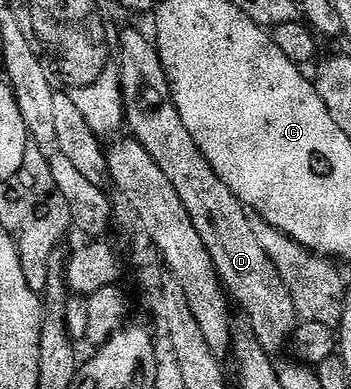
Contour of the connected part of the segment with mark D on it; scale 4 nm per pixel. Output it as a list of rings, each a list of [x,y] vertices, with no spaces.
[[[124,30],[120,35],[120,83],[122,84],[122,96],[124,97],[124,120],[126,130],[131,137],[136,139],[146,152],[150,152],[150,160],[162,168],[163,174],[170,179],[170,184],[178,192],[182,204],[186,204],[186,212],[190,212],[190,220],[194,220],[194,228],[198,228],[198,236],[202,236],[202,244],[206,244],[206,252],[210,252],[210,260],[214,260],[214,268],[220,277],[220,283],[224,286],[225,291],[233,303],[244,309],[244,314],[248,317],[251,333],[262,344],[266,353],[276,356],[278,352],[289,345],[290,339],[296,333],[298,327],[298,315],[294,308],[294,300],[266,248],[258,244],[258,236],[254,236],[252,227],[252,218],[249,211],[222,184],[218,172],[210,168],[206,156],[194,144],[194,136],[186,132],[182,124],[182,116],[178,116],[178,108],[172,99],[172,89],[168,83],[166,72],[162,68],[160,54],[156,51],[155,41],[148,38],[140,30]]]

